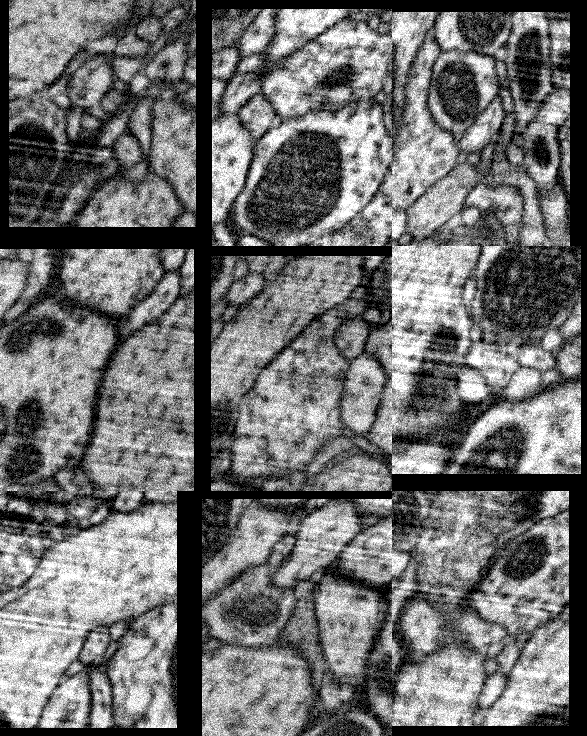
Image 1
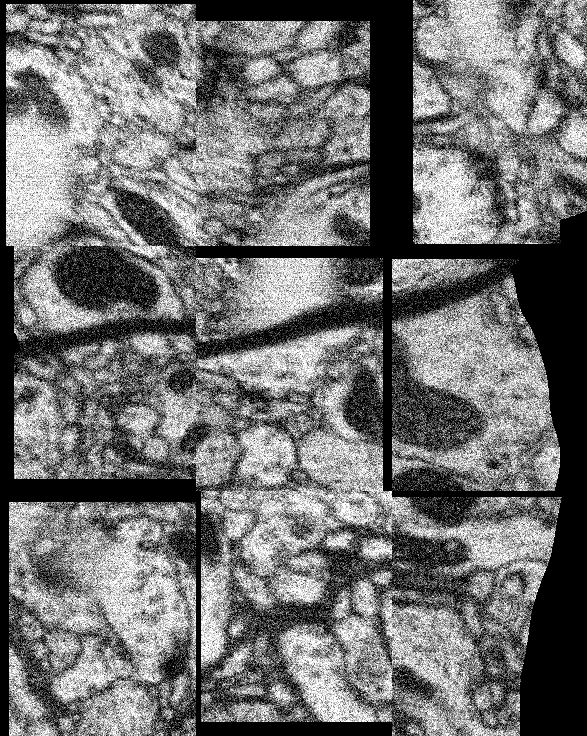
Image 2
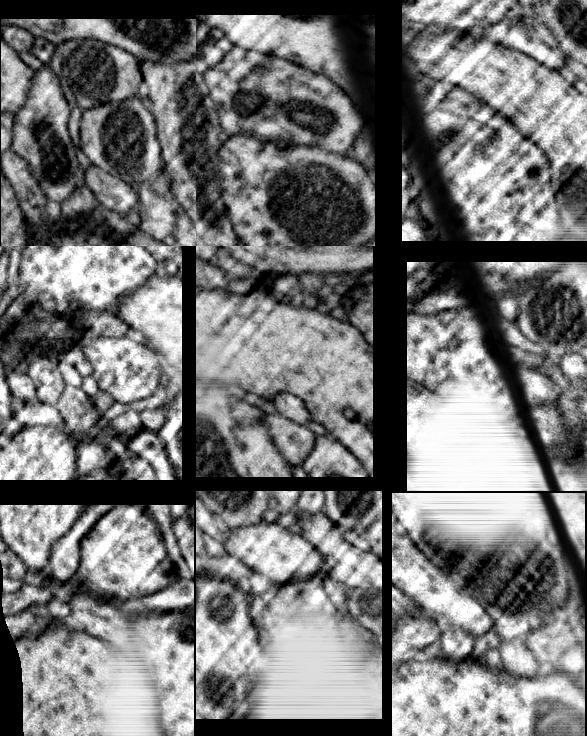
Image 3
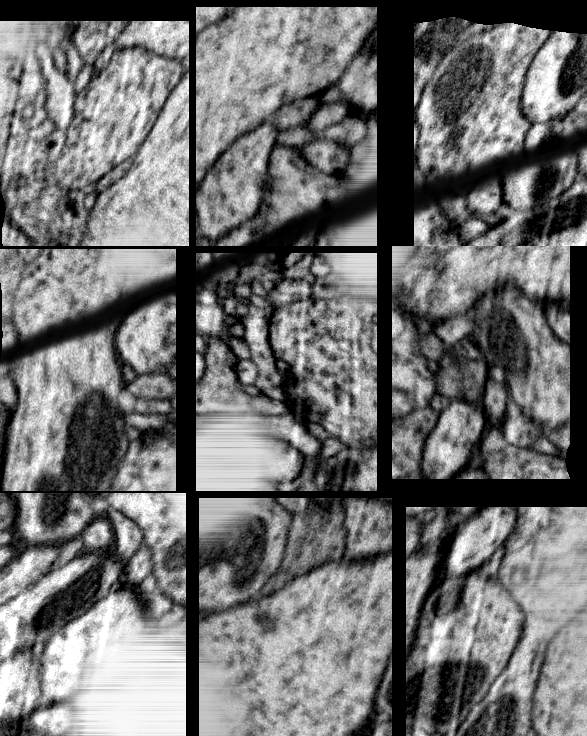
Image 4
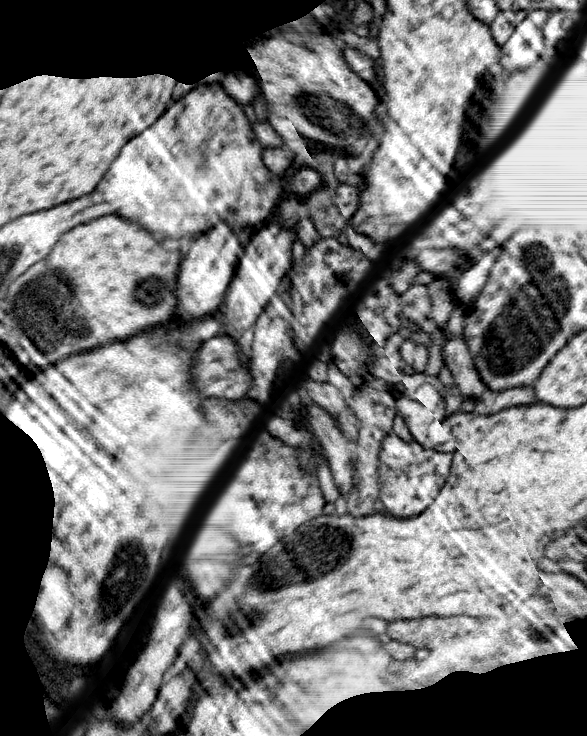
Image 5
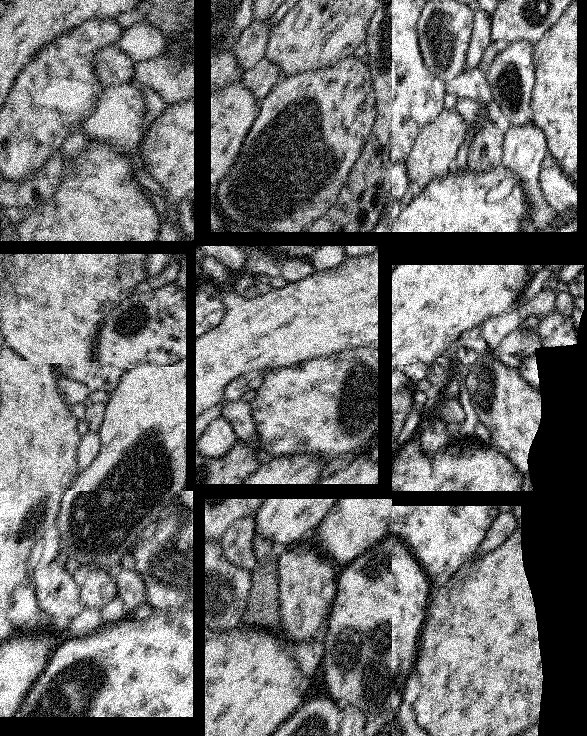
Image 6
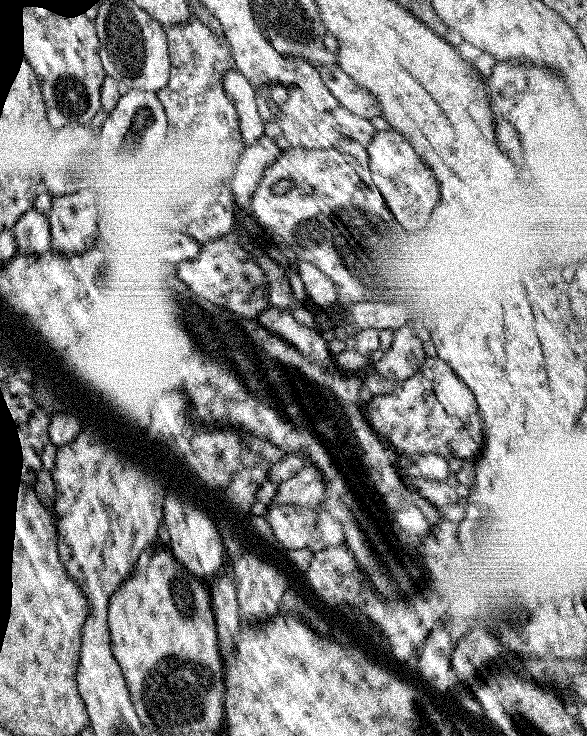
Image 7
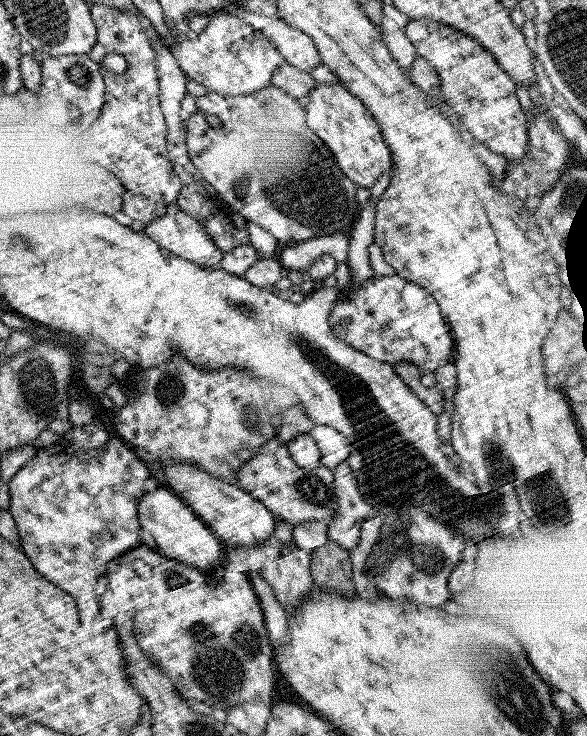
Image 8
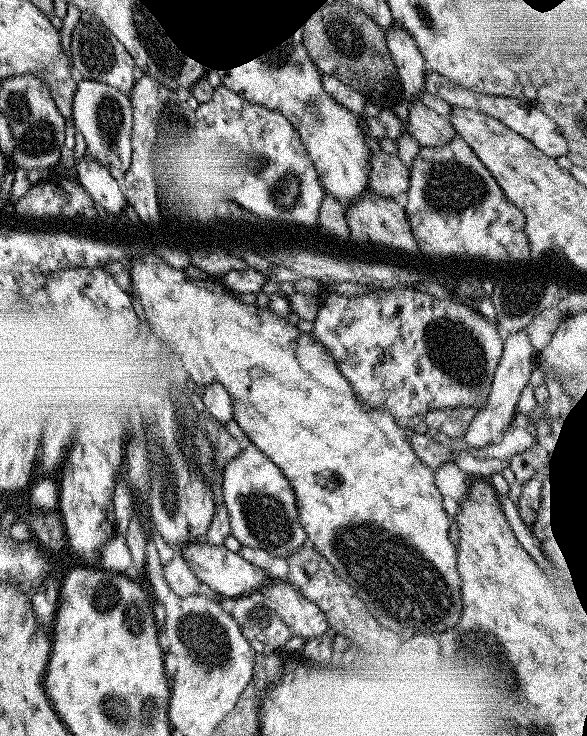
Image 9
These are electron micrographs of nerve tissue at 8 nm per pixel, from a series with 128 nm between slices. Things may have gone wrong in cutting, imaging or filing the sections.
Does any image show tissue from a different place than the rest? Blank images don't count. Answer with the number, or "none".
2

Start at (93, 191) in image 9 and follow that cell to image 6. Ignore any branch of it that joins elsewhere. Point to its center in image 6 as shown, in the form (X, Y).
(482, 32)

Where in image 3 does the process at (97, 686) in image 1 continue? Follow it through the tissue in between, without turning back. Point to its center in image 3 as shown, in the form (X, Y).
(311, 500)

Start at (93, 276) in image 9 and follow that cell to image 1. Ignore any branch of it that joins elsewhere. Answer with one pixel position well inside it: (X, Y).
(88, 86)

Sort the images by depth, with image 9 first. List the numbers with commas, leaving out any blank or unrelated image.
9, 3, 1, 6, 8, 7, 5, 4

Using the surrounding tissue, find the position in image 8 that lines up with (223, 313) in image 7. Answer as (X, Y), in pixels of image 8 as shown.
(190, 263)

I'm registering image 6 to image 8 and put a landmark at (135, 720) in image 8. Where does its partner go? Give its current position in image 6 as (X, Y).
(425, 715)

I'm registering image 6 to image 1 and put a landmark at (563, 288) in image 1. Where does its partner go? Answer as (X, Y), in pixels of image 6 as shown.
(136, 524)

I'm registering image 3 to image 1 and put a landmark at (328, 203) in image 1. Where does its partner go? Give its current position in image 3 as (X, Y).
(283, 231)

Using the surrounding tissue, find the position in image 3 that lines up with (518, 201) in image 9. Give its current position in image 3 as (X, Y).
(528, 140)

